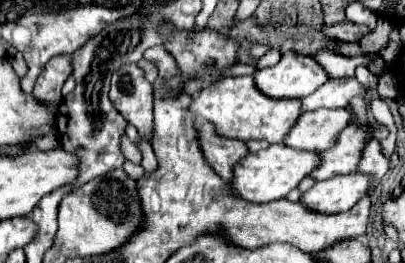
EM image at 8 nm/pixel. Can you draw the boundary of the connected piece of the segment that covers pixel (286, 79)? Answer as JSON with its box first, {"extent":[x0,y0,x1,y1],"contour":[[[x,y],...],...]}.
{"extent":[254,52,328,98],"contour":[[[286,52],[282,54],[280,62],[272,68],[262,68],[254,74],[256,86],[272,98],[304,98],[308,94],[312,94],[318,86],[322,86],[328,80],[326,70],[310,56],[298,54],[298,52]]]}

